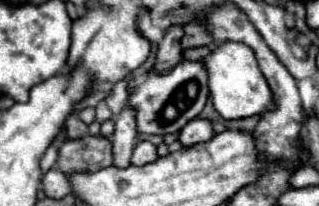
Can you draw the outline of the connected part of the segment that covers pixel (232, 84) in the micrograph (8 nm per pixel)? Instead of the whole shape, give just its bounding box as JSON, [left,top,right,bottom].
[204,43,274,119]

